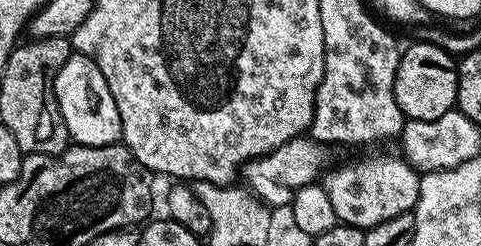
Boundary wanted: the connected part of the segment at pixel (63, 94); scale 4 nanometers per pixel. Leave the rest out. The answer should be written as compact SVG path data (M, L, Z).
M73 53L58 68L58 76L54 80L54 96L58 100L58 108L62 112L62 120L68 129L69 139L78 146L114 146L122 138L122 120L118 116L118 104L114 104L114 96L110 96L110 87L106 85L106 76L98 68L94 60L85 54Z

